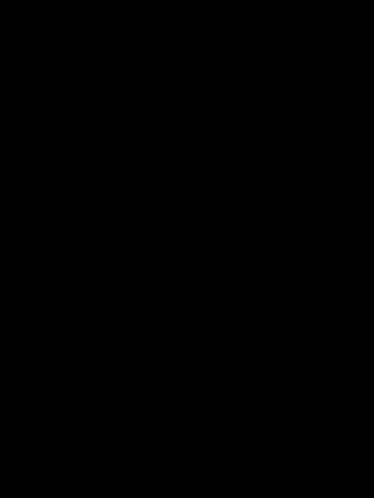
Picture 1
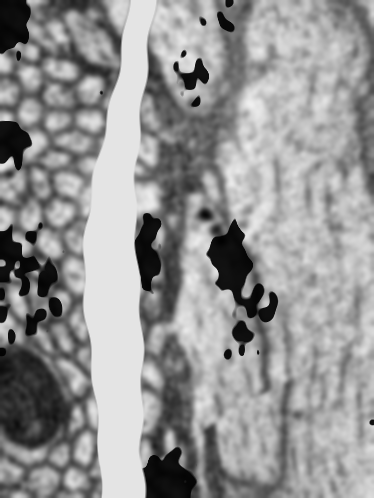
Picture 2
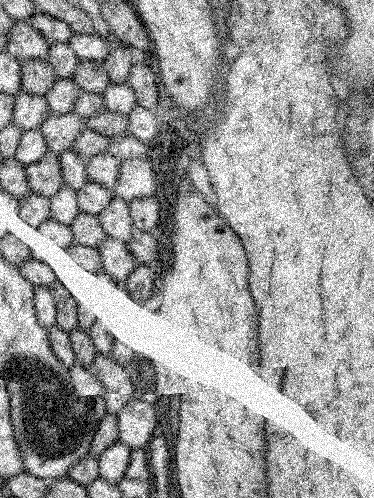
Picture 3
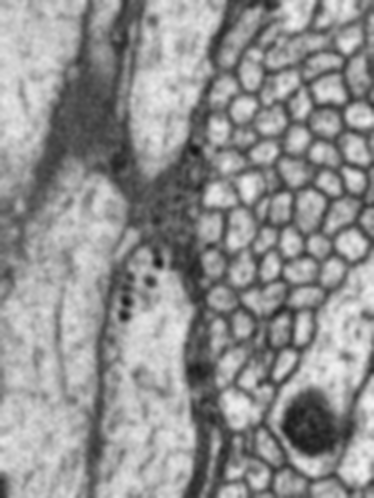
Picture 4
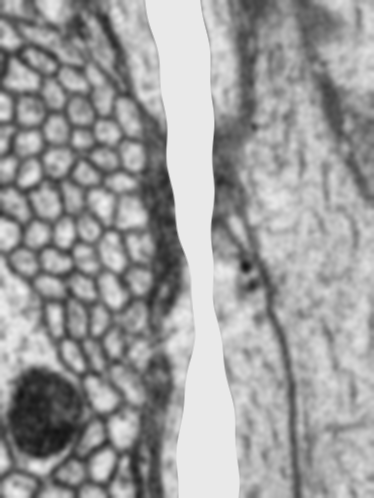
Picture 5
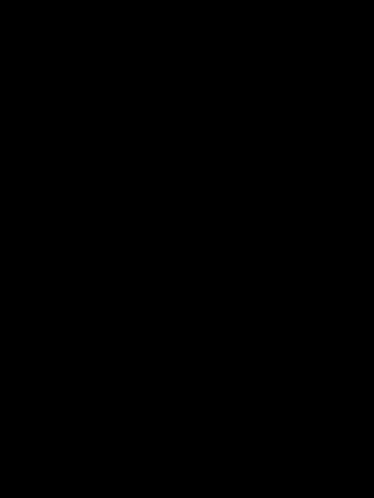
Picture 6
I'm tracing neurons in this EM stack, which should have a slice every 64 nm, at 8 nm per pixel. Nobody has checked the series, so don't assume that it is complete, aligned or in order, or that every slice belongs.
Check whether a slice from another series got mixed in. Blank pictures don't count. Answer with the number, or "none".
none

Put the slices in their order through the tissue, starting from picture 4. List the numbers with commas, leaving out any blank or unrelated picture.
4, 5, 3, 2

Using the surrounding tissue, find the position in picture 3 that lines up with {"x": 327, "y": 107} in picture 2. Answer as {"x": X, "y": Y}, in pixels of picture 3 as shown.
{"x": 311, "y": 83}

